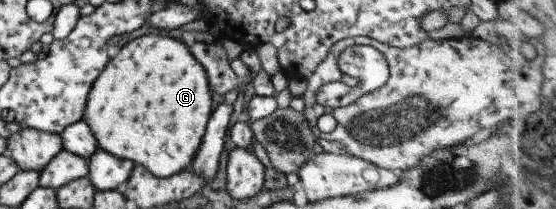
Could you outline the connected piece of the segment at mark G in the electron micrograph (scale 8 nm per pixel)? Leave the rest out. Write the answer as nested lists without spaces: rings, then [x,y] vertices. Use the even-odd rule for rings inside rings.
[[[144,34],[128,41],[113,58],[108,59],[88,91],[81,120],[90,128],[100,151],[132,160],[152,176],[172,176],[188,169],[186,166],[200,146],[204,126],[210,116],[210,92],[206,72],[188,52],[186,44],[168,36]]]

